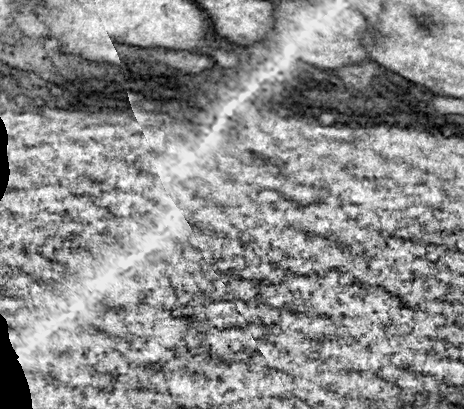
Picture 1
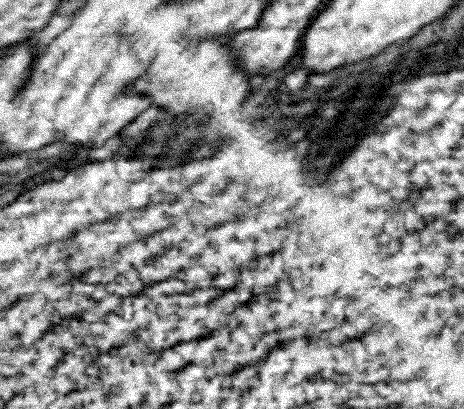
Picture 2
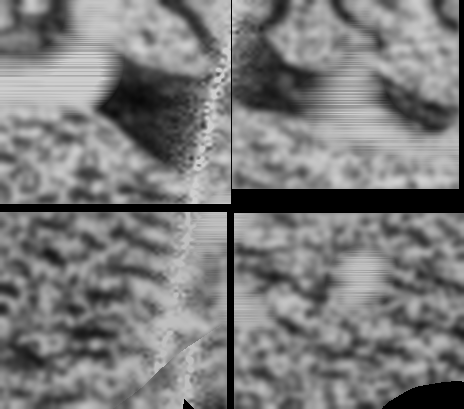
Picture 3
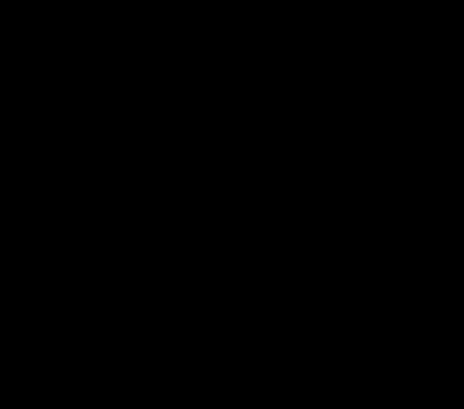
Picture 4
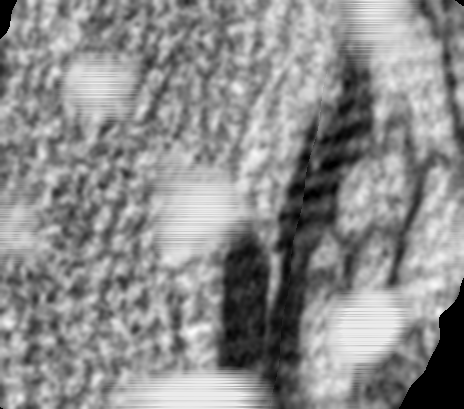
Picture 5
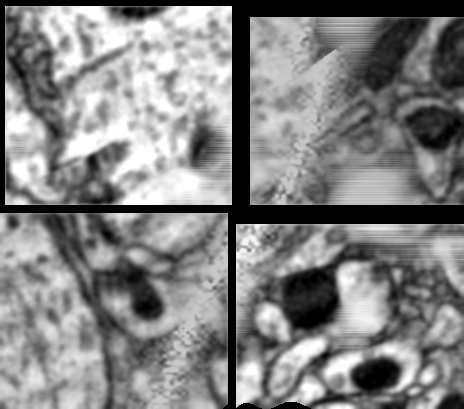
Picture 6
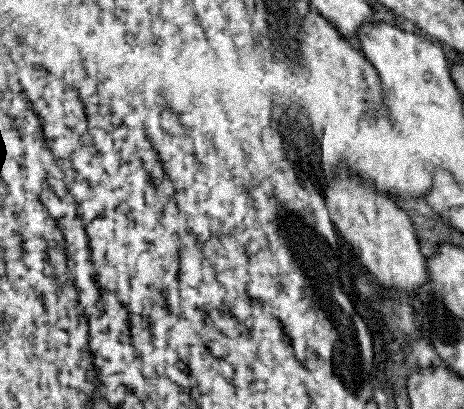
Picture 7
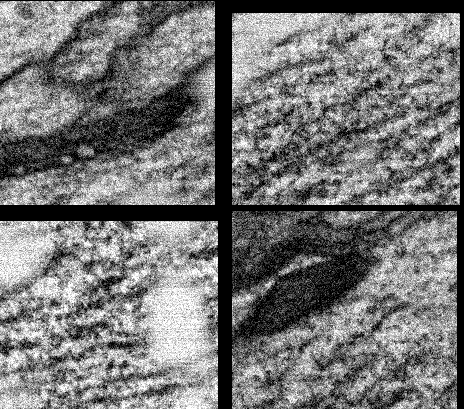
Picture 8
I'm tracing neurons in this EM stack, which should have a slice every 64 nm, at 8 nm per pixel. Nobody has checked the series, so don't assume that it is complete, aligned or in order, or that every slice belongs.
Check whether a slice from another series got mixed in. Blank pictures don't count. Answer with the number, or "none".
6

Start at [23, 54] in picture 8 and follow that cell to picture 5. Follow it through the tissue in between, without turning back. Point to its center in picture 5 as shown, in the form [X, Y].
[432, 273]

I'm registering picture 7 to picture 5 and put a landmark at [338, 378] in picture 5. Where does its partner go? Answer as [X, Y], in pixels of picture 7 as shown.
[410, 264]

